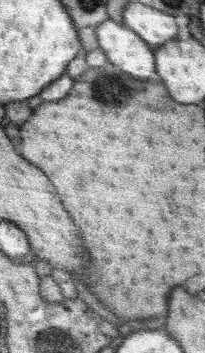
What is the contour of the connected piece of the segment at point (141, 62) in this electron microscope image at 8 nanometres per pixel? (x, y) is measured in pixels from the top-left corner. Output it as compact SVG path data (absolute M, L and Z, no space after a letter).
M112 19L101 22L95 27L98 48L102 49L108 59L108 64L116 65L126 74L136 78L156 78L156 51L136 31Z

